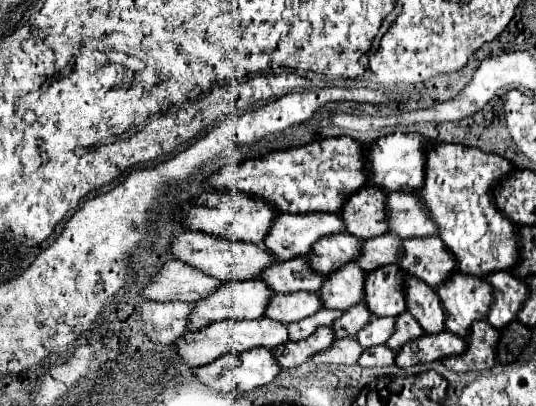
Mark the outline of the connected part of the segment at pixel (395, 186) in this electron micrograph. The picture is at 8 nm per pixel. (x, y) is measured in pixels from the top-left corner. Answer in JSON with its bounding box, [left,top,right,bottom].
[368,132,432,192]

